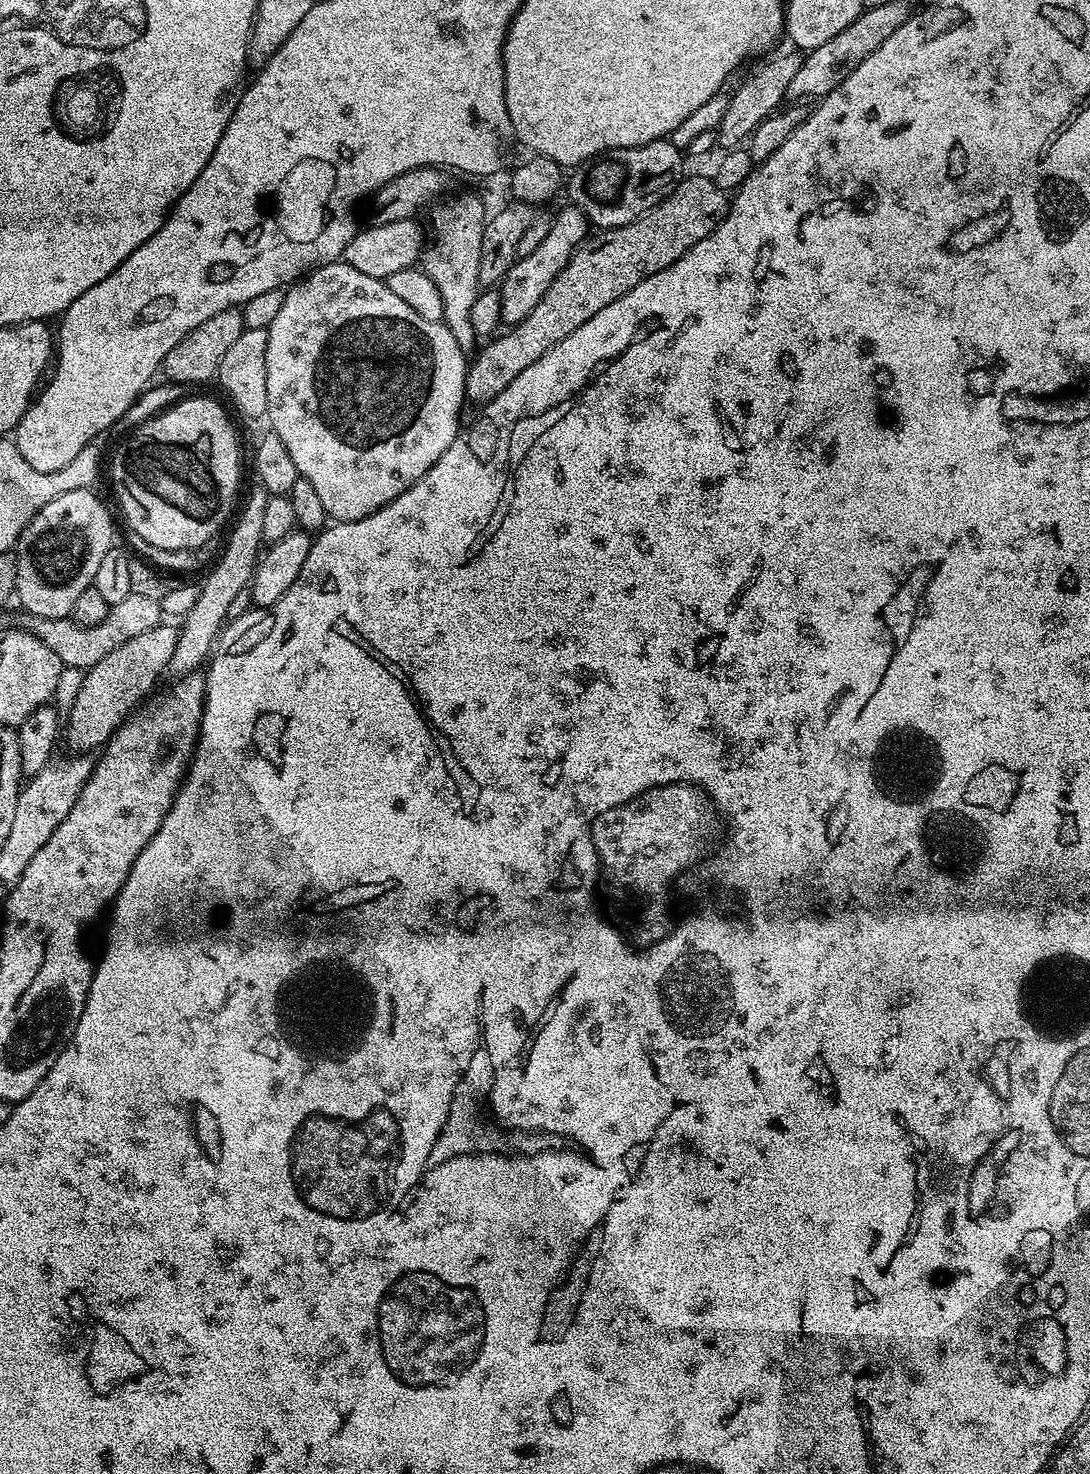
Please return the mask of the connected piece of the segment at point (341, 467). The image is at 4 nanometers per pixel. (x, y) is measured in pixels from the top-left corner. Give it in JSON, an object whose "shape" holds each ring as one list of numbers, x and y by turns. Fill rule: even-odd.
{"shape":[[343,262,321,264,312,269,303,278,295,281,284,292,282,307,278,315,268,327,266,342,266,394,268,395,267,419,272,420,271,431,290,450,290,458,294,458,294,466,298,466,301,477,314,486,318,499,333,521,361,520,374,514,382,506,386,506,394,498,398,498,414,482,422,479,427,472,450,450,454,438,462,431,460,411,466,405,464,387,470,363,469,357,458,346,454,334,443,322,426,322,394,290,390,290,387,282,378,278,370,278,370,274,362,274,362,270,354,270,354,266]]}

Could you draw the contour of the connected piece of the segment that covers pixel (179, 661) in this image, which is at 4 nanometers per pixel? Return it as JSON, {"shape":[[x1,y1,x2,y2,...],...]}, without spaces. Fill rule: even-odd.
{"shape":[[262,487,253,488,253,492,248,496,248,501,244,504,244,509,240,512,240,517,238,517,239,512,235,517,236,525,234,525,235,520,231,525,233,528,232,533,228,536,228,545,225,548,223,545,222,551,217,555,210,571,203,577,205,580,202,580,200,584,198,602,194,602,194,610,190,610,190,614,186,614,182,618,178,647,174,650,174,658,170,665,173,673,176,671,177,674,184,674,200,666,196,664,202,663,201,665,203,665,209,659,210,653,229,619,228,611,231,610,232,603,243,592,245,595,246,589,256,575,256,566,262,555,262,545,264,544,262,522,269,494]]}

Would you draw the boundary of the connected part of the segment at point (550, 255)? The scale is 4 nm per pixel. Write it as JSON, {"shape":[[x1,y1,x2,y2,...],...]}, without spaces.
{"shape":[[575,206,567,207,552,216,550,231,542,243,531,254,516,259,514,266,510,266,510,270,500,281,498,291,502,298,501,325,519,324,521,320,527,318,530,310,534,310,534,306,542,302,542,294,550,290,554,278,562,274,566,262,570,262,570,258,575,254,576,247,583,244,589,235,590,225,583,210]]}

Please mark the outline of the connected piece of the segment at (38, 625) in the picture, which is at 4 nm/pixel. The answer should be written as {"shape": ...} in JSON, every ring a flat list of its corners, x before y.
{"shape":[[131,592,129,596,122,598,122,602,111,605,106,618,102,618,102,622,94,626,82,626,71,618,55,620,25,615,23,619,23,627,29,632,35,632,38,639,46,642,46,646,50,646,50,650,58,654,66,668,87,670,102,662,102,658,106,658,110,650,118,650,122,642,130,642,130,638,138,638,138,634,146,634,146,630,162,623,162,604,154,598,145,598,143,594]]}

